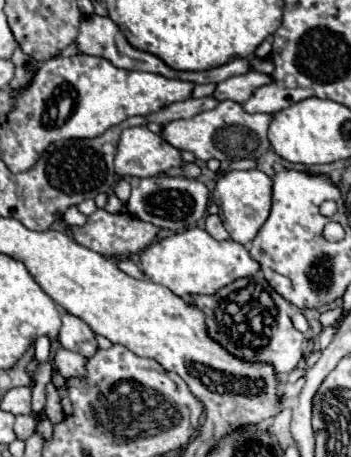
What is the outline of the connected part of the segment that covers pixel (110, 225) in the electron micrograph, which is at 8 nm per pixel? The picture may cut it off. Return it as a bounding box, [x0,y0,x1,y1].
[69,210,159,258]

